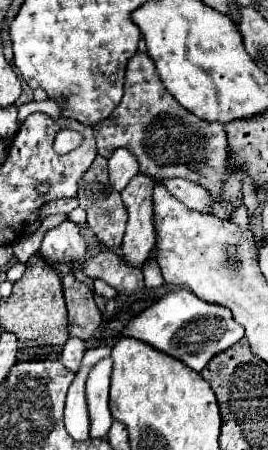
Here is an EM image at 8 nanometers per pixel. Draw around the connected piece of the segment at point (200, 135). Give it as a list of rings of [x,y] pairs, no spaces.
[[[136,53],[126,67],[126,83],[124,83],[124,97],[122,103],[114,109],[114,113],[98,123],[94,127],[94,137],[98,141],[98,153],[102,157],[110,157],[116,149],[124,147],[132,151],[140,161],[140,171],[146,175],[154,175],[156,179],[168,179],[168,177],[184,177],[190,179],[204,189],[210,191],[214,199],[220,197],[224,189],[224,181],[232,175],[228,169],[228,143],[226,143],[226,131],[222,123],[208,123],[198,119],[196,115],[188,113],[180,103],[166,91],[164,83],[160,81],[160,75],[154,69],[152,59],[146,53]]]

